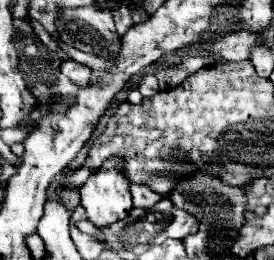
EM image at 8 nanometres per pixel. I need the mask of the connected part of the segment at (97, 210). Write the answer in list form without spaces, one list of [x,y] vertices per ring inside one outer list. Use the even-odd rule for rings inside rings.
[[[110,156],[80,188],[82,206],[94,226],[108,226],[132,210],[130,182],[122,170],[124,158]]]

